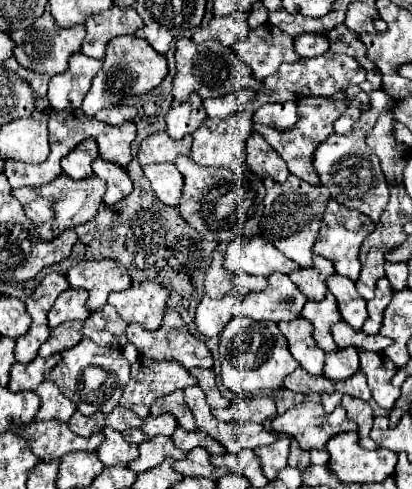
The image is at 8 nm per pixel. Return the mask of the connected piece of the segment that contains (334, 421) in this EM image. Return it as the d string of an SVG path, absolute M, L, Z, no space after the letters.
M310 401L288 409L284 415L272 419L272 429L280 435L292 437L304 451L326 451L326 443L342 431L356 431L356 423L348 419L344 407L332 413L310 409Z

